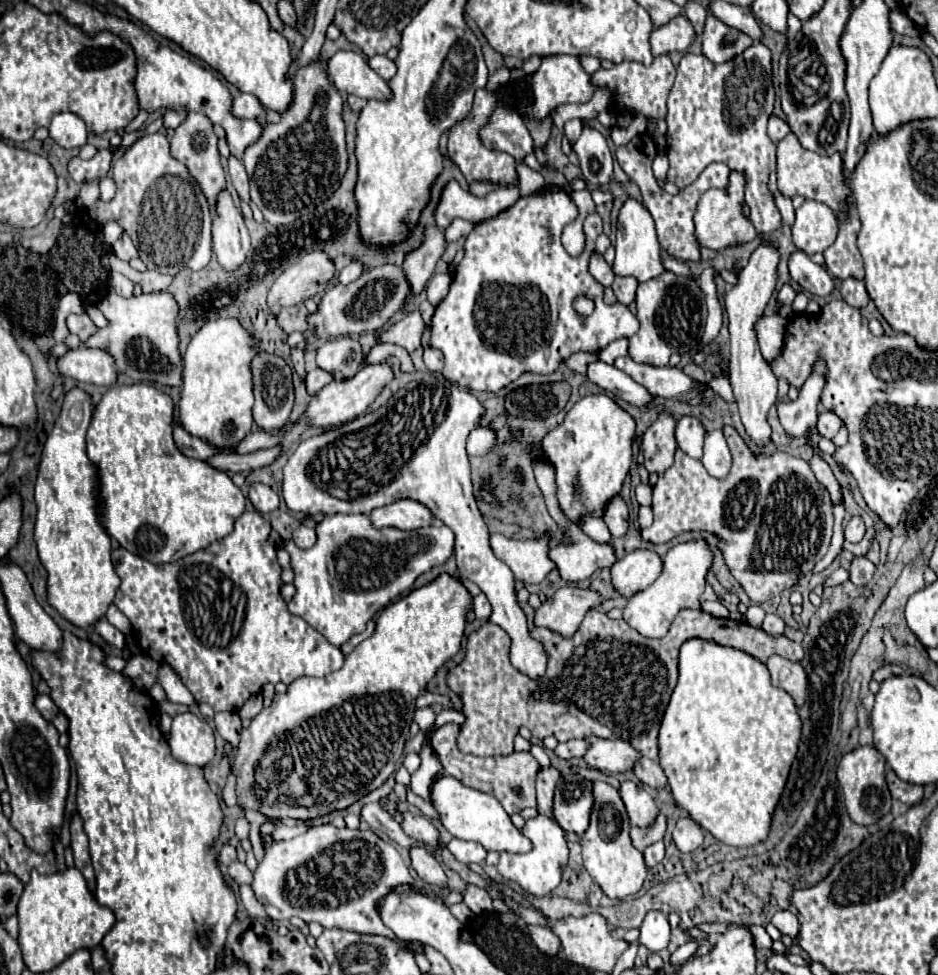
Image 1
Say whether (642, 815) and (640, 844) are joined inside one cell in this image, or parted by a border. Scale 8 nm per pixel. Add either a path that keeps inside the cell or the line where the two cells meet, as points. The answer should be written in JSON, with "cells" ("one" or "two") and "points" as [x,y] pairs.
{"cells":"two","points":[[630,827],[638,826],[639,828],[650,828],[651,826],[655,825],[655,820],[658,818],[658,815],[660,813]]}

